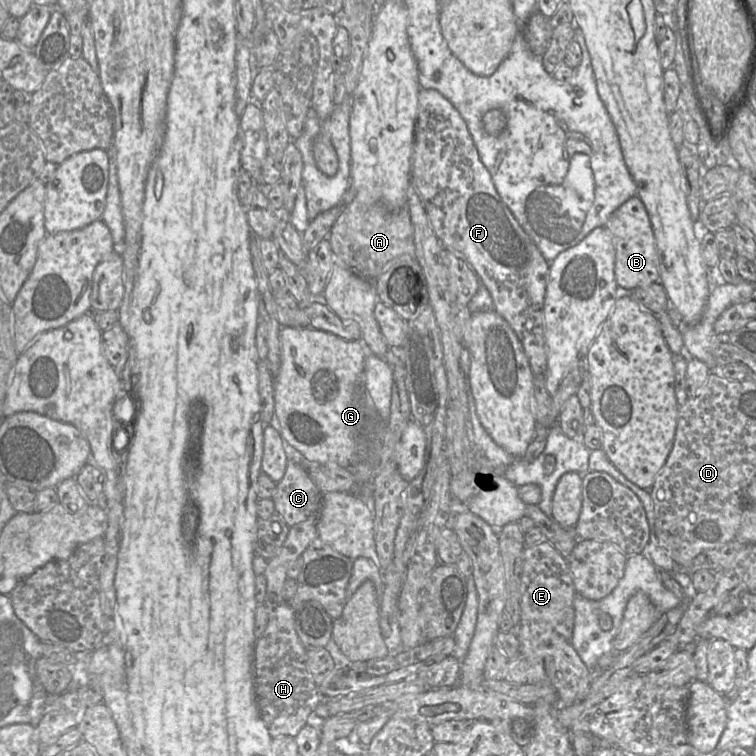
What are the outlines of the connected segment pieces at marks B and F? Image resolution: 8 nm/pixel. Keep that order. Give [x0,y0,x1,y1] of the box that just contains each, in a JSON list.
[[605,195,659,292],[411,89,550,379]]

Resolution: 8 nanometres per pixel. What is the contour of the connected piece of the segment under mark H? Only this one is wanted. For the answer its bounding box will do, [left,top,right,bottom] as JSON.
[254,521,322,738]

